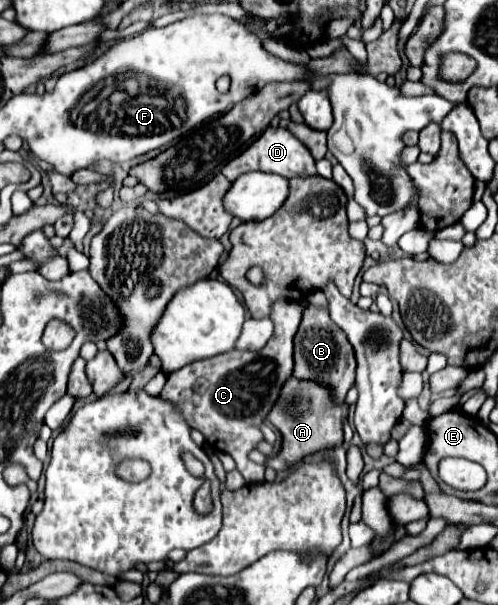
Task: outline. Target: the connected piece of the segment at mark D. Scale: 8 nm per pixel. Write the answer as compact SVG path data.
M268 127L244 153L240 153L240 157L228 161L222 169L222 173L234 181L236 177L240 177L242 173L248 173L248 171L266 171L266 173L276 173L276 175L282 175L286 179L292 179L292 177L312 177L312 175L318 175L316 167L314 167L314 159L310 155L310 151L290 135L288 129L274 129L274 127Z

